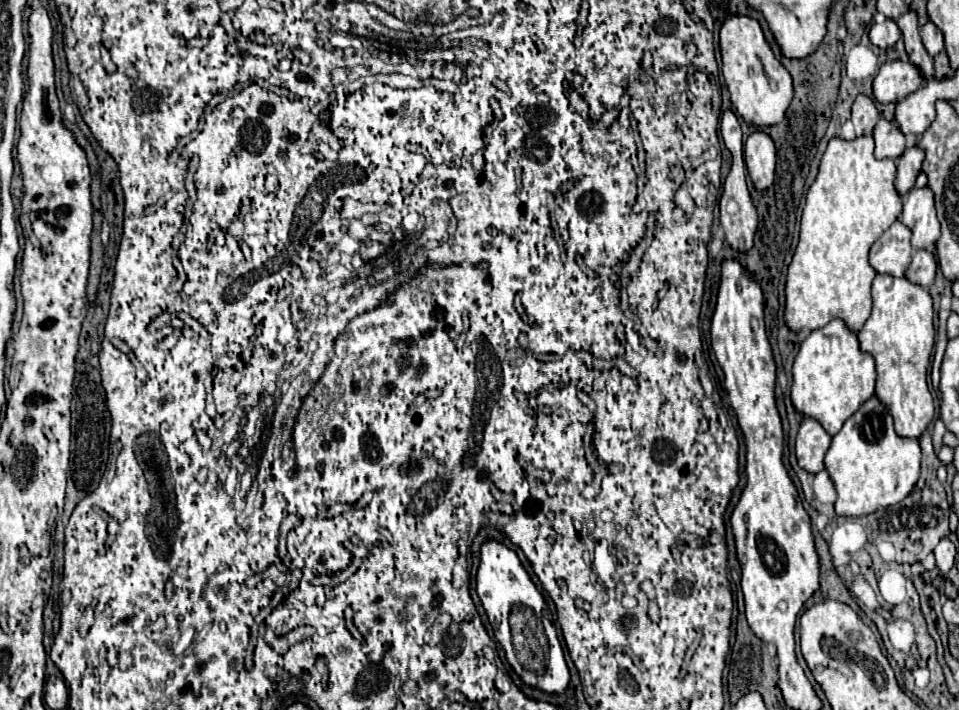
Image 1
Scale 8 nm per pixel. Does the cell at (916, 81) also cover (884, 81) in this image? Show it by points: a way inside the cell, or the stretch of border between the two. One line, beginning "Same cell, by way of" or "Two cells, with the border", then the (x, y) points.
Same cell, by way of (900, 86)

